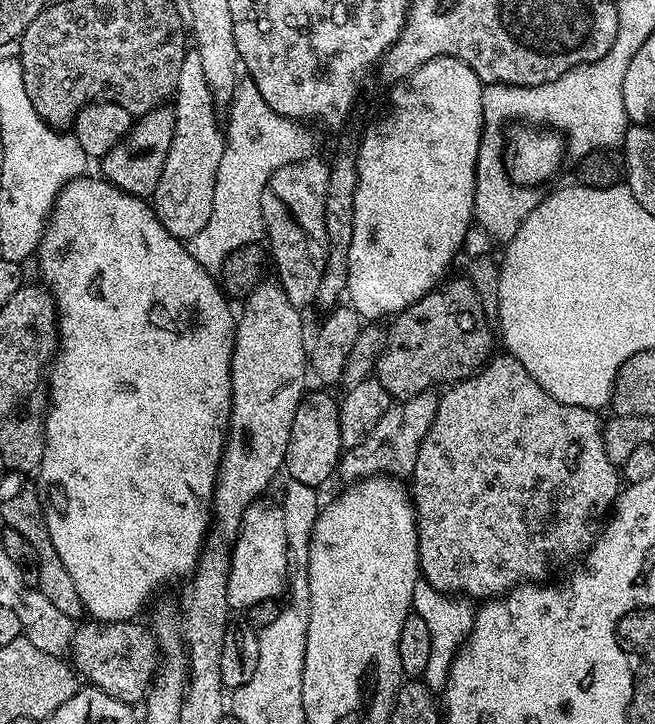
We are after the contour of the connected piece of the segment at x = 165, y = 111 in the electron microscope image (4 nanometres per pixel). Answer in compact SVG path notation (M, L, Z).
M161 106L150 110L133 123L122 142L99 161L103 179L116 188L141 198L155 197L158 178L162 178L162 166L166 166L166 154L170 154L170 142L174 140L174 114L172 108Z

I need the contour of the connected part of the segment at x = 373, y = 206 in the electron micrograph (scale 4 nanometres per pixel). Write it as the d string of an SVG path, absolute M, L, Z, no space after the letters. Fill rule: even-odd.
M439 56L414 70L407 80L397 83L391 89L392 105L388 113L377 124L372 124L364 132L360 140L360 148L355 149L356 169L358 170L358 184L354 190L354 238L350 242L348 255L348 290L346 293L351 307L355 308L358 315L368 322L380 322L380 319L391 318L396 313L418 302L428 292L437 291L438 285L449 275L448 267L452 259L463 249L466 234L474 224L472 211L474 210L474 194L476 193L476 165L481 163L480 139L484 136L486 117L482 106L484 85L470 66L456 58Z

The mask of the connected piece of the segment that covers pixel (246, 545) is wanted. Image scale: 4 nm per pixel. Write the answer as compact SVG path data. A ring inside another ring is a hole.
M254 503L246 510L236 544L232 548L232 569L228 575L228 606L232 610L247 610L263 600L283 597L286 592L288 559L282 510L275 503L264 503Z

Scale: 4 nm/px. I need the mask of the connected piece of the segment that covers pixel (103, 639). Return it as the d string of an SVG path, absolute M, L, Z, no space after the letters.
M140 622L87 623L81 628L79 625L72 637L70 656L74 661L75 671L91 687L101 688L123 704L139 705L139 700L141 703L147 697L148 689L158 671L158 645L153 629L143 628Z

